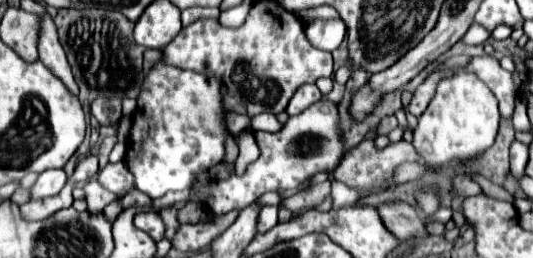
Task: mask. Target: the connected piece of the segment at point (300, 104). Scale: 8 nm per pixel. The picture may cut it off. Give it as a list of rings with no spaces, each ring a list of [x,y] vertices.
[[[302,85],[302,87],[294,93],[294,97],[290,99],[286,113],[288,113],[288,115],[298,115],[298,113],[302,113],[306,107],[310,107],[312,103],[316,103],[320,97],[322,97],[322,93],[320,93],[320,89],[318,89],[316,85]]]

